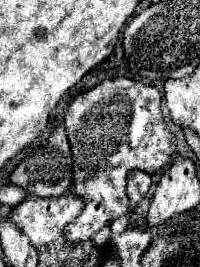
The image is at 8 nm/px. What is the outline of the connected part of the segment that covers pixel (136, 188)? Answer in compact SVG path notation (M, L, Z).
M135 170L135 172L129 174L129 178L127 178L127 194L129 194L131 202L133 202L133 208L143 200L143 196L147 196L149 188L151 188L151 176L147 172Z

